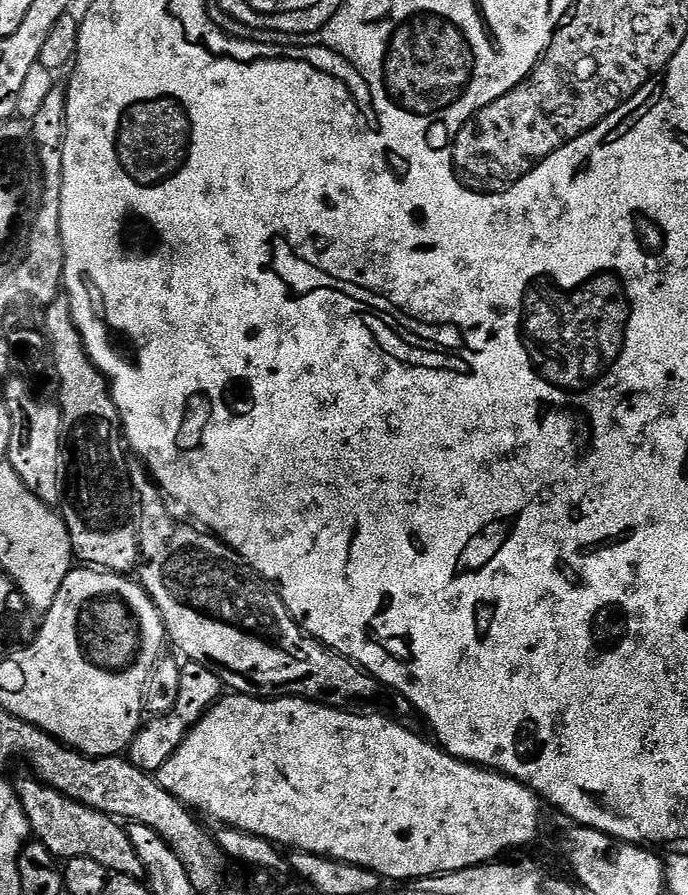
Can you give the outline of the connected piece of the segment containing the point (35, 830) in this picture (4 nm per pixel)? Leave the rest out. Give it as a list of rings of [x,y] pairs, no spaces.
[[[35,778],[27,779],[15,785],[16,796],[20,799],[22,810],[28,819],[31,835],[44,844],[53,857],[64,856],[65,861],[94,858],[94,862],[102,862],[102,866],[107,868],[109,873],[117,876],[144,876],[142,858],[138,858],[127,831],[113,817],[74,802]]]

